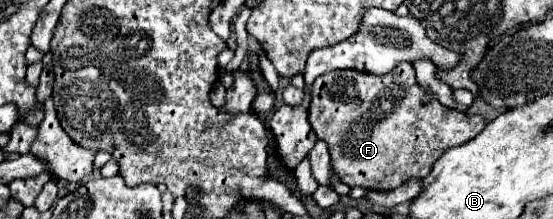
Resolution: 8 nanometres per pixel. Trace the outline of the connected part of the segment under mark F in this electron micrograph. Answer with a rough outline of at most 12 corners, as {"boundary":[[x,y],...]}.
{"boundary":[[410,63],[312,83],[308,121],[350,187],[392,191],[486,127]]}

